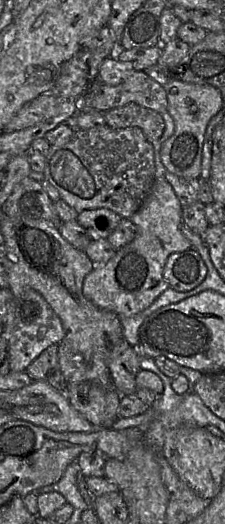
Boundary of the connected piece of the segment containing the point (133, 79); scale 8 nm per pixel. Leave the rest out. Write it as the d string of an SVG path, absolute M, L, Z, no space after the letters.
M134 71L123 82L115 86L101 85L91 102L91 109L104 113L110 109L135 103L164 113L167 110L167 94L164 86L144 71Z

